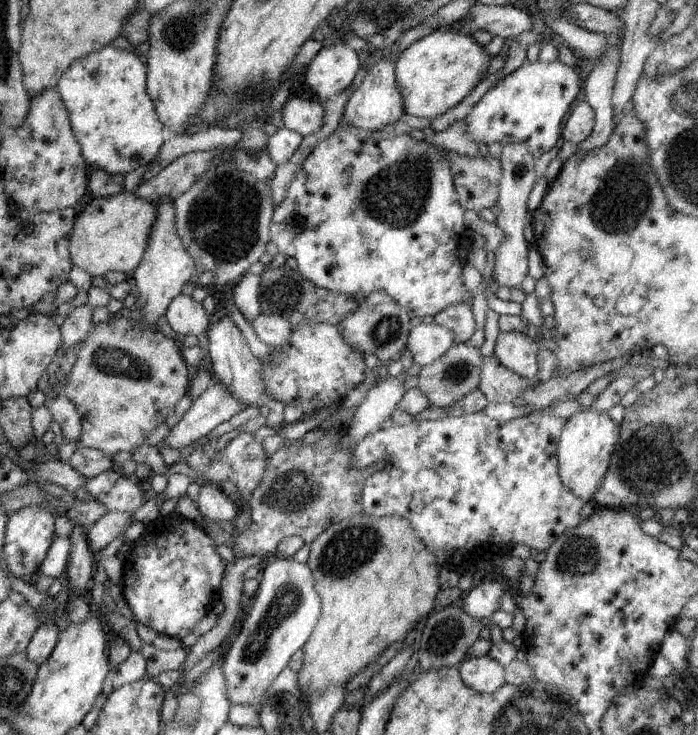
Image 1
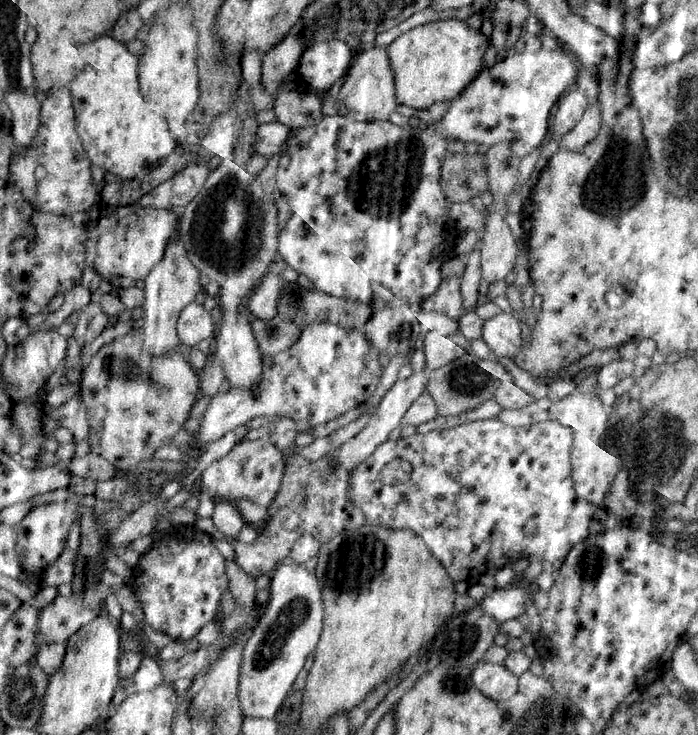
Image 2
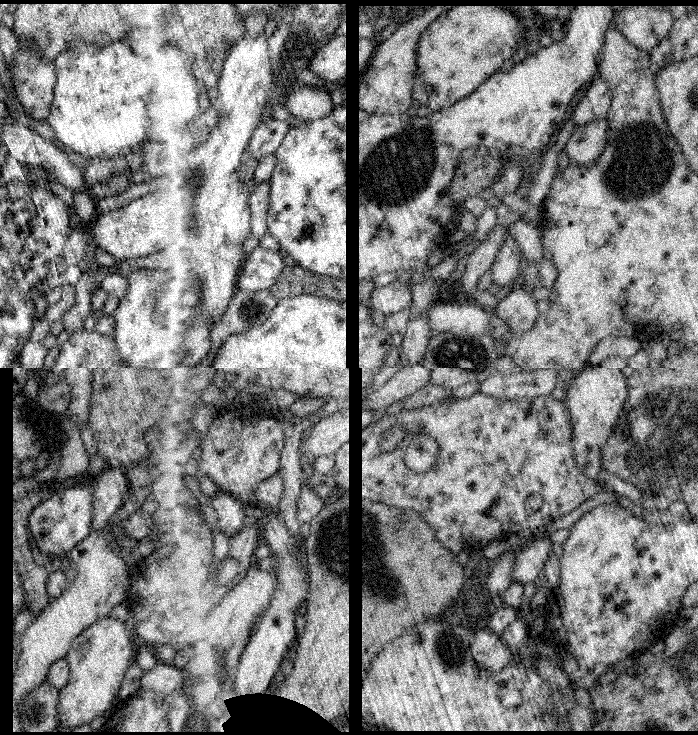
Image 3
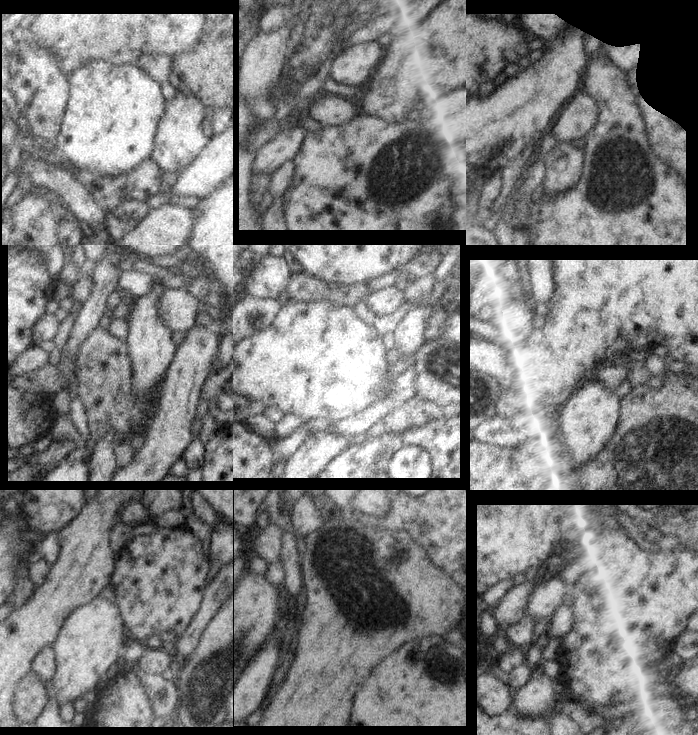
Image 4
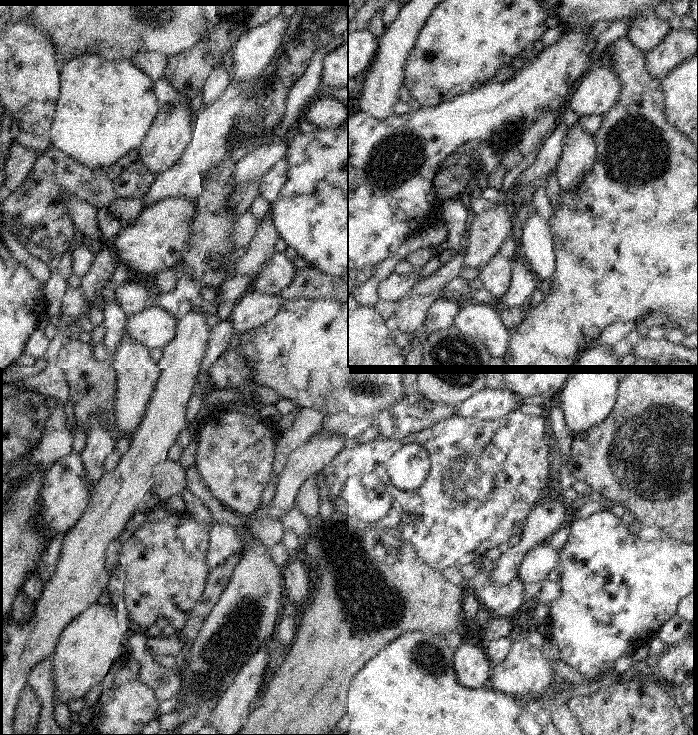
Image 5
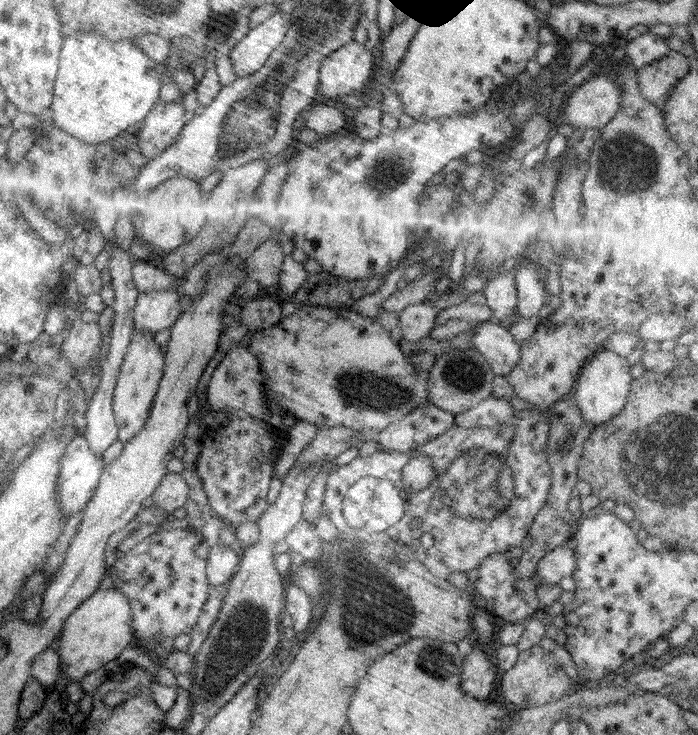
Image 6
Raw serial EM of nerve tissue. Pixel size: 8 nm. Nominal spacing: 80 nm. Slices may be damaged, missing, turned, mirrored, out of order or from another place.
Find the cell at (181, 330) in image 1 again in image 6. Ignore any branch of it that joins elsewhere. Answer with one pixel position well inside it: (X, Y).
(155, 312)

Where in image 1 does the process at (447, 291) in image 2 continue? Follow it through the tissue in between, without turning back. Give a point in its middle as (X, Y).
(459, 319)

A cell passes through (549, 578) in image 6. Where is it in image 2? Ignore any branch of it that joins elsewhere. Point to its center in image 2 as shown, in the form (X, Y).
(503, 604)

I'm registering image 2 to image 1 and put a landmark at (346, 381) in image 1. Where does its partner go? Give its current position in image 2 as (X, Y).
(357, 389)

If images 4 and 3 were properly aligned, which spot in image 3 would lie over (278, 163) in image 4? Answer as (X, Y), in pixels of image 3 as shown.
(261, 157)

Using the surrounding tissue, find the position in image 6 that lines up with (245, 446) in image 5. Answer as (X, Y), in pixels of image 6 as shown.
(246, 461)

